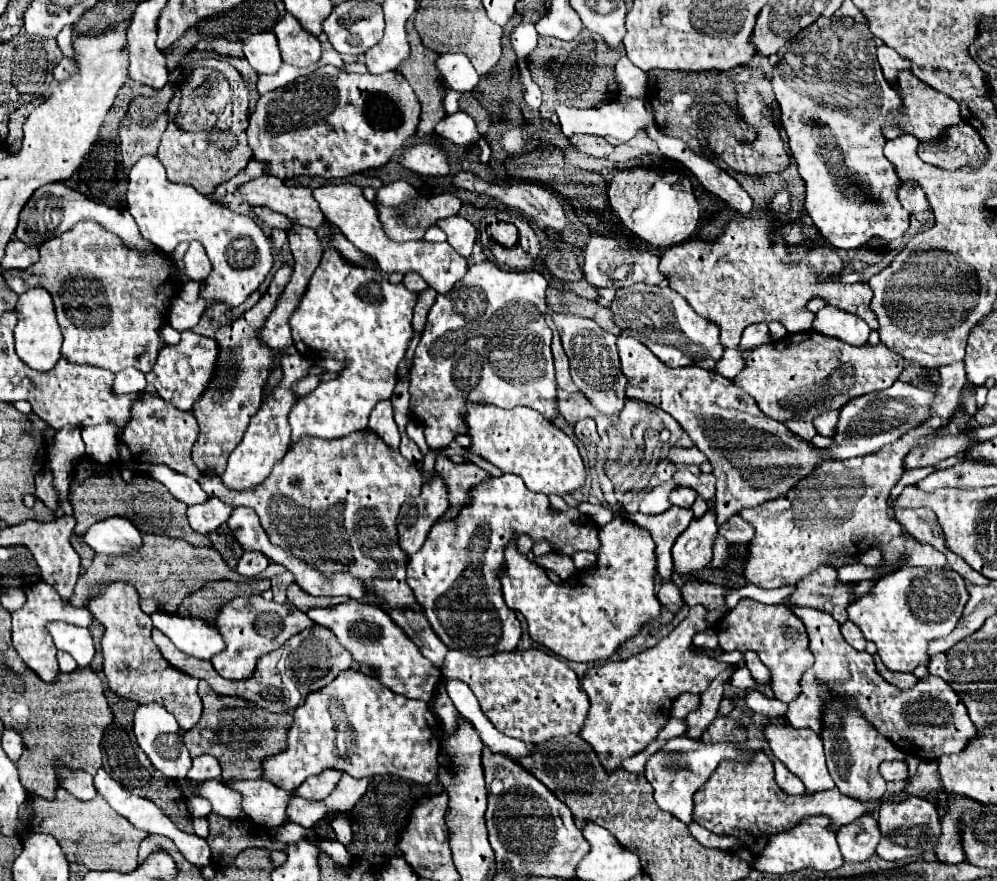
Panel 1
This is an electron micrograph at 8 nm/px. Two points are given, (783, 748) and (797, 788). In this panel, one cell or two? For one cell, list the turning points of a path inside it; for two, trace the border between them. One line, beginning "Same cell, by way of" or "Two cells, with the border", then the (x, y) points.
Two cells, with the border (767, 743), (770, 745), (774, 756), (779, 758), (784, 763), (784, 766), (794, 776), (797, 776), (797, 779), (801, 780), (805, 788), (804, 794)

